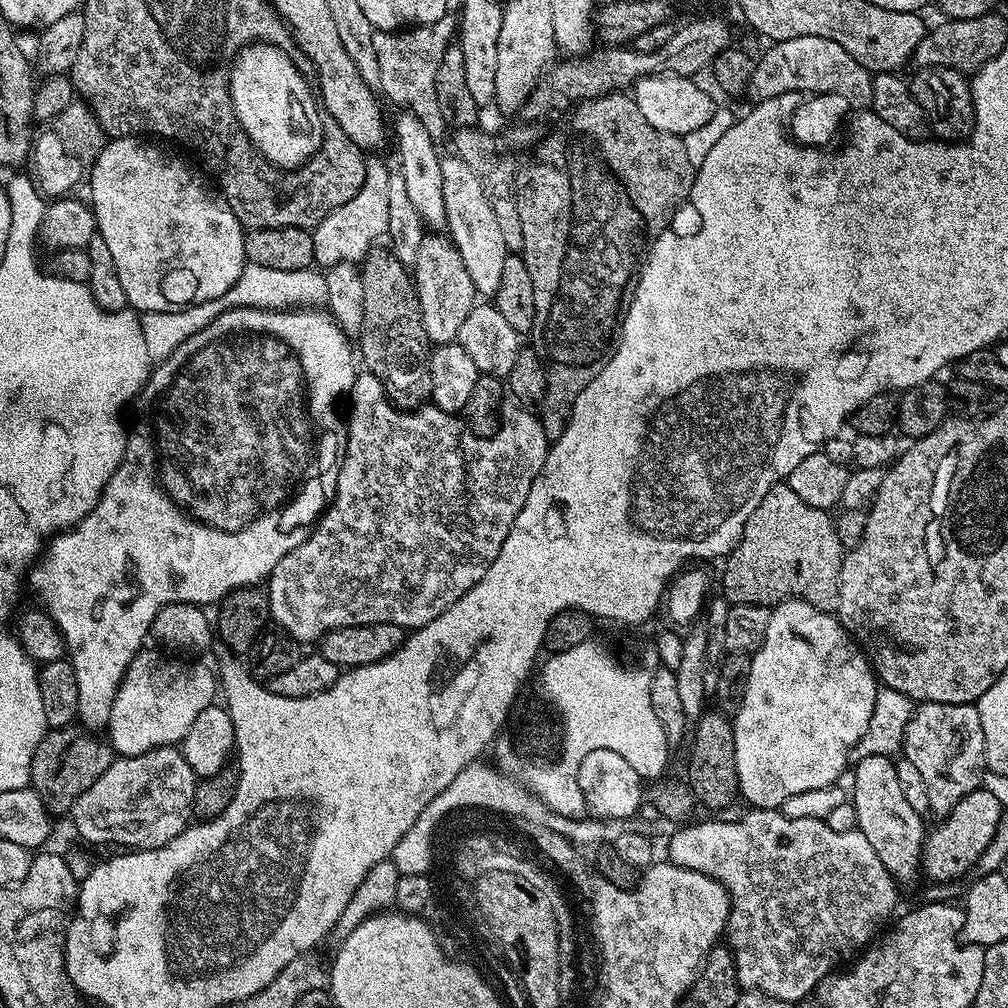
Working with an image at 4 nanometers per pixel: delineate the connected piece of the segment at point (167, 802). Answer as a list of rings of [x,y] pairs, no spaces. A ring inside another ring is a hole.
[[[179,747],[155,748],[137,756],[120,756],[113,759],[106,774],[102,774],[94,786],[72,803],[70,819],[77,834],[92,844],[124,844],[120,846],[128,850],[166,846],[166,842],[178,838],[193,819],[192,803],[197,783],[198,777]]]

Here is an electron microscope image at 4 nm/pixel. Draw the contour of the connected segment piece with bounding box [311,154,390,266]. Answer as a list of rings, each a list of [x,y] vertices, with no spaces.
[[[376,154],[369,155],[366,163],[364,185],[348,202],[330,210],[322,222],[311,229],[314,244],[313,258],[317,265],[356,264],[372,251],[376,240],[385,235],[390,222],[390,186],[388,185],[389,165],[380,164]]]

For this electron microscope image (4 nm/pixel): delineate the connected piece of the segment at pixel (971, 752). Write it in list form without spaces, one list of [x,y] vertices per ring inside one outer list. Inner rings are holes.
[[[917,703],[912,717],[906,722],[904,730],[903,759],[914,762],[918,774],[922,774],[922,783],[926,786],[926,794],[930,797],[930,809],[937,812],[937,817],[947,816],[950,810],[966,794],[970,794],[975,788],[981,787],[980,780],[986,773],[986,761],[984,759],[984,735],[982,734],[982,722],[980,710],[975,703],[970,704],[930,704]]]

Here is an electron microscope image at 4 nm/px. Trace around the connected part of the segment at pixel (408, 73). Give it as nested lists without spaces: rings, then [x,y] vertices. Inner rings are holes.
[[[449,14],[433,24],[417,24],[394,32],[374,31],[374,55],[378,58],[378,88],[397,105],[397,109],[412,112],[434,141],[443,141],[446,125],[438,110],[434,94],[434,74],[442,62],[442,54],[453,43],[458,32],[458,20]]]

